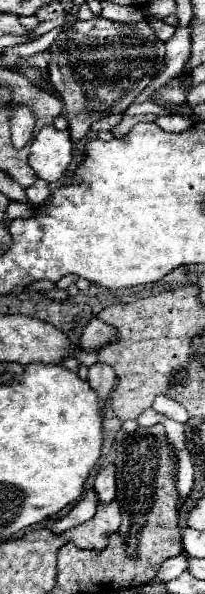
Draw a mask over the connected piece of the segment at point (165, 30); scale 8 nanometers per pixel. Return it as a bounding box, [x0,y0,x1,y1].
[148,18,174,42]

